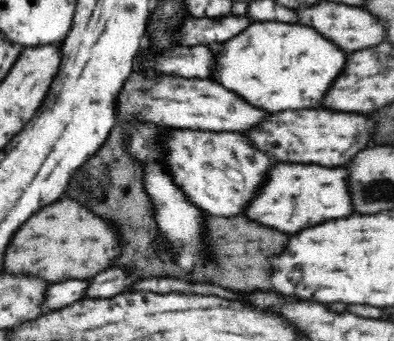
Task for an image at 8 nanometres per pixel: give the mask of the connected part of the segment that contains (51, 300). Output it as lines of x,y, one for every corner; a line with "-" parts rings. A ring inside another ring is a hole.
66,280
58,284
50,284
46,292
46,308
62,310
74,302
88,300
88,288
90,288
90,280

